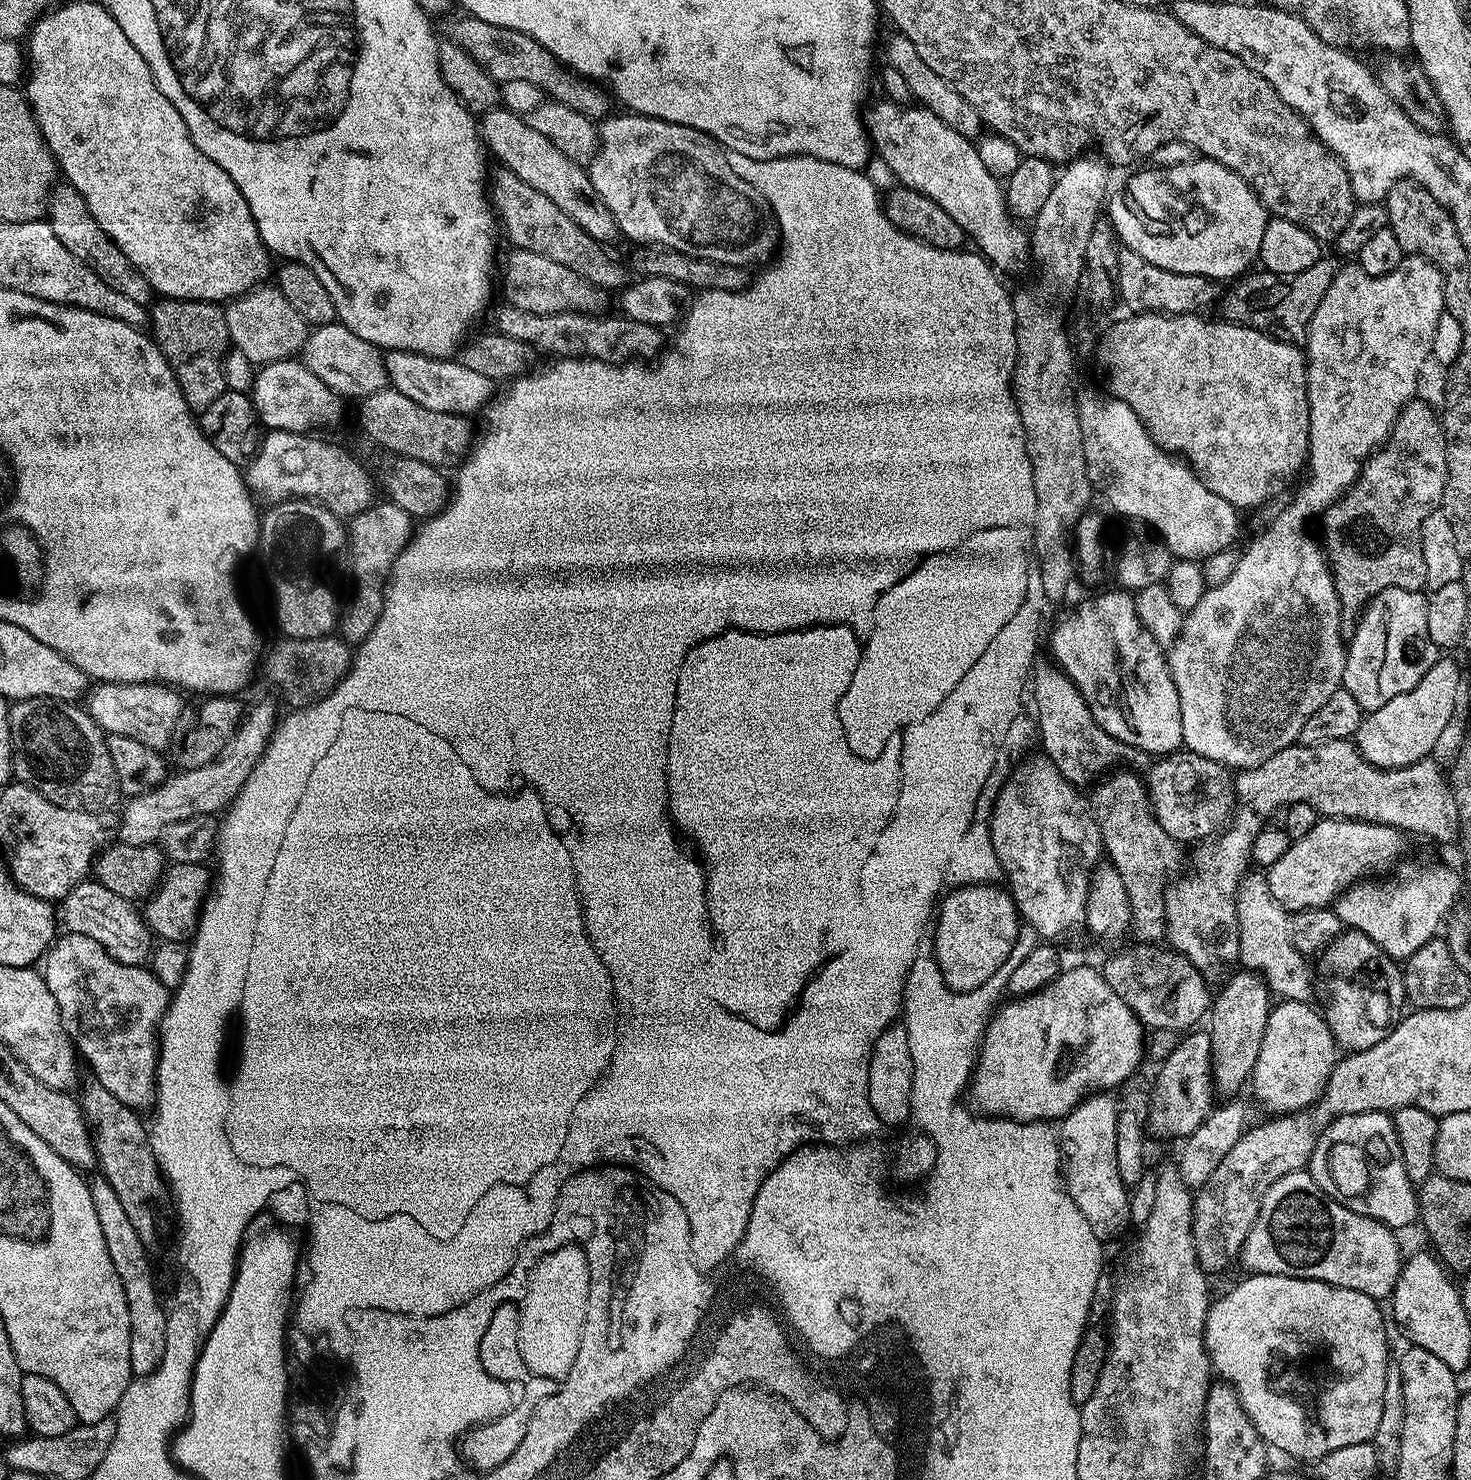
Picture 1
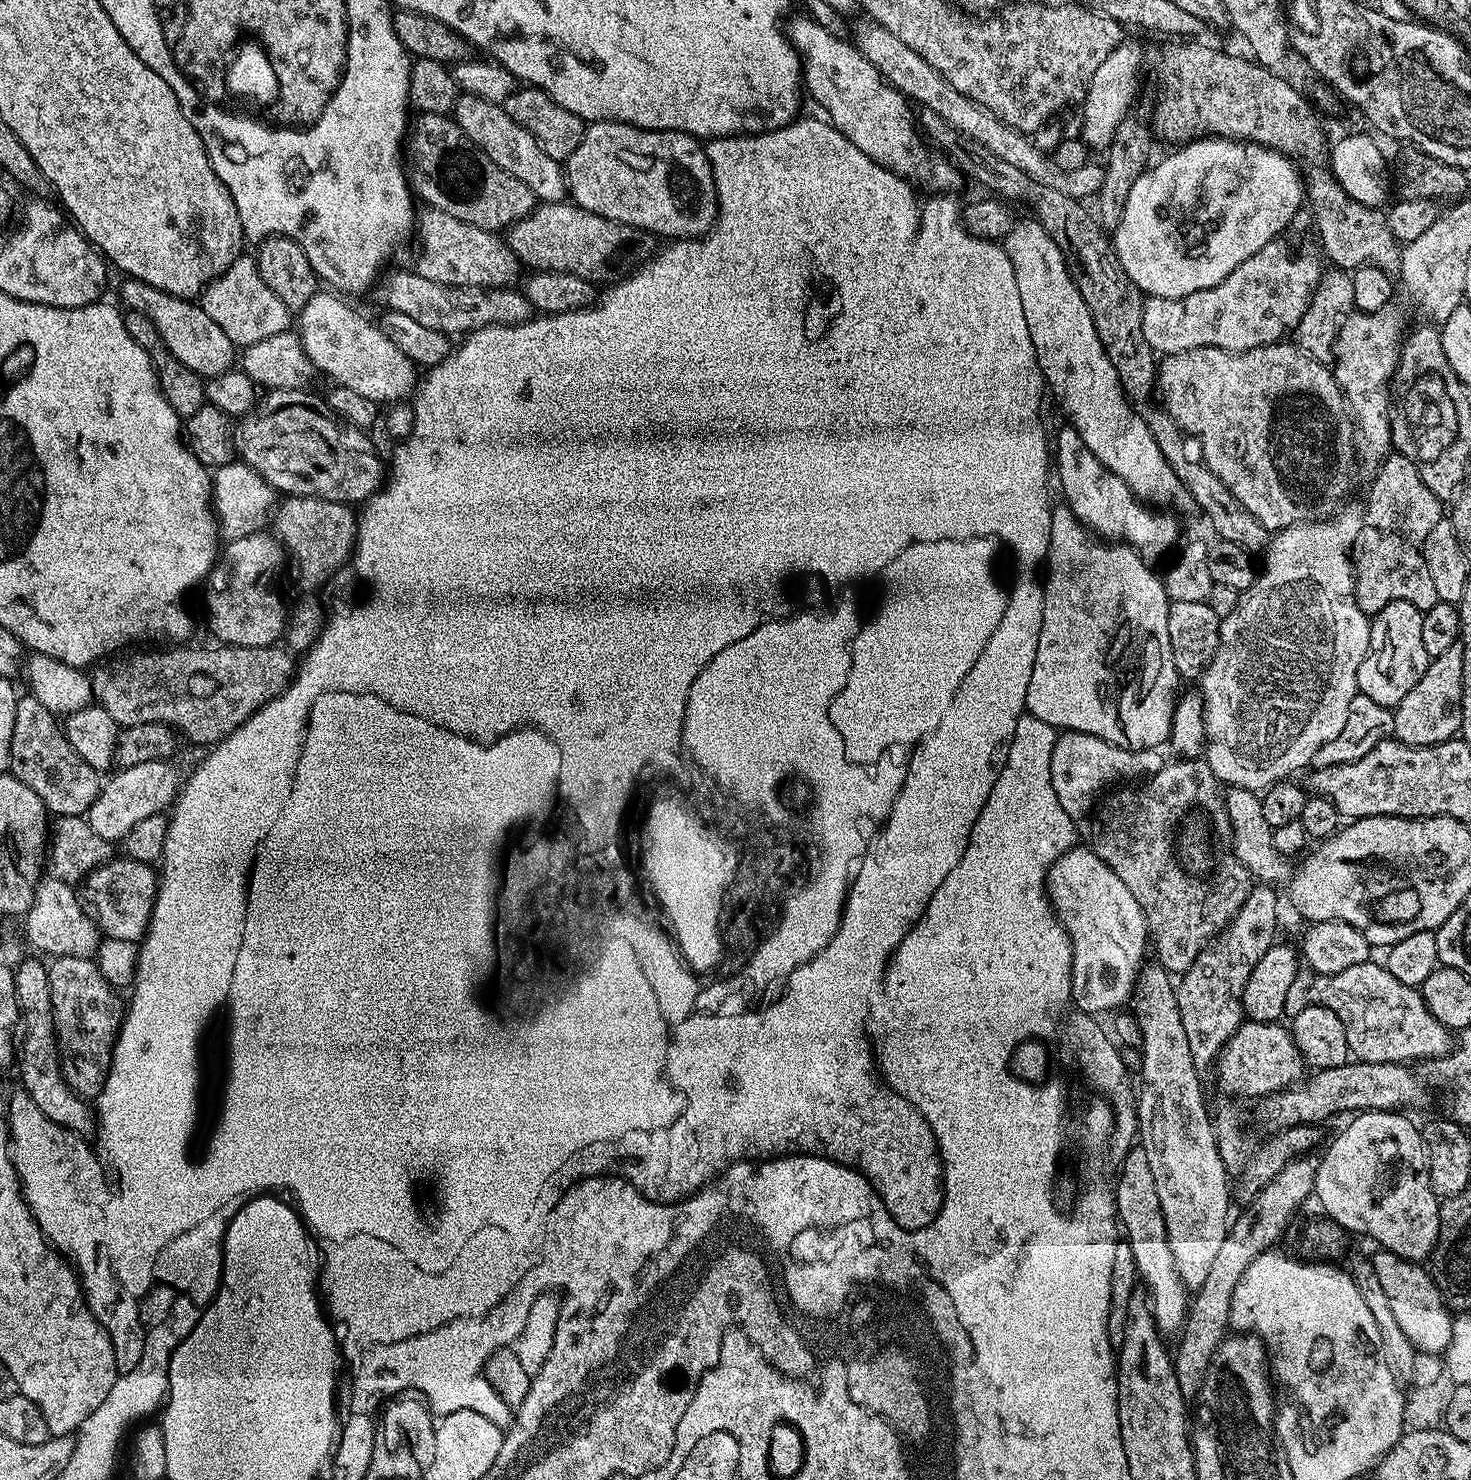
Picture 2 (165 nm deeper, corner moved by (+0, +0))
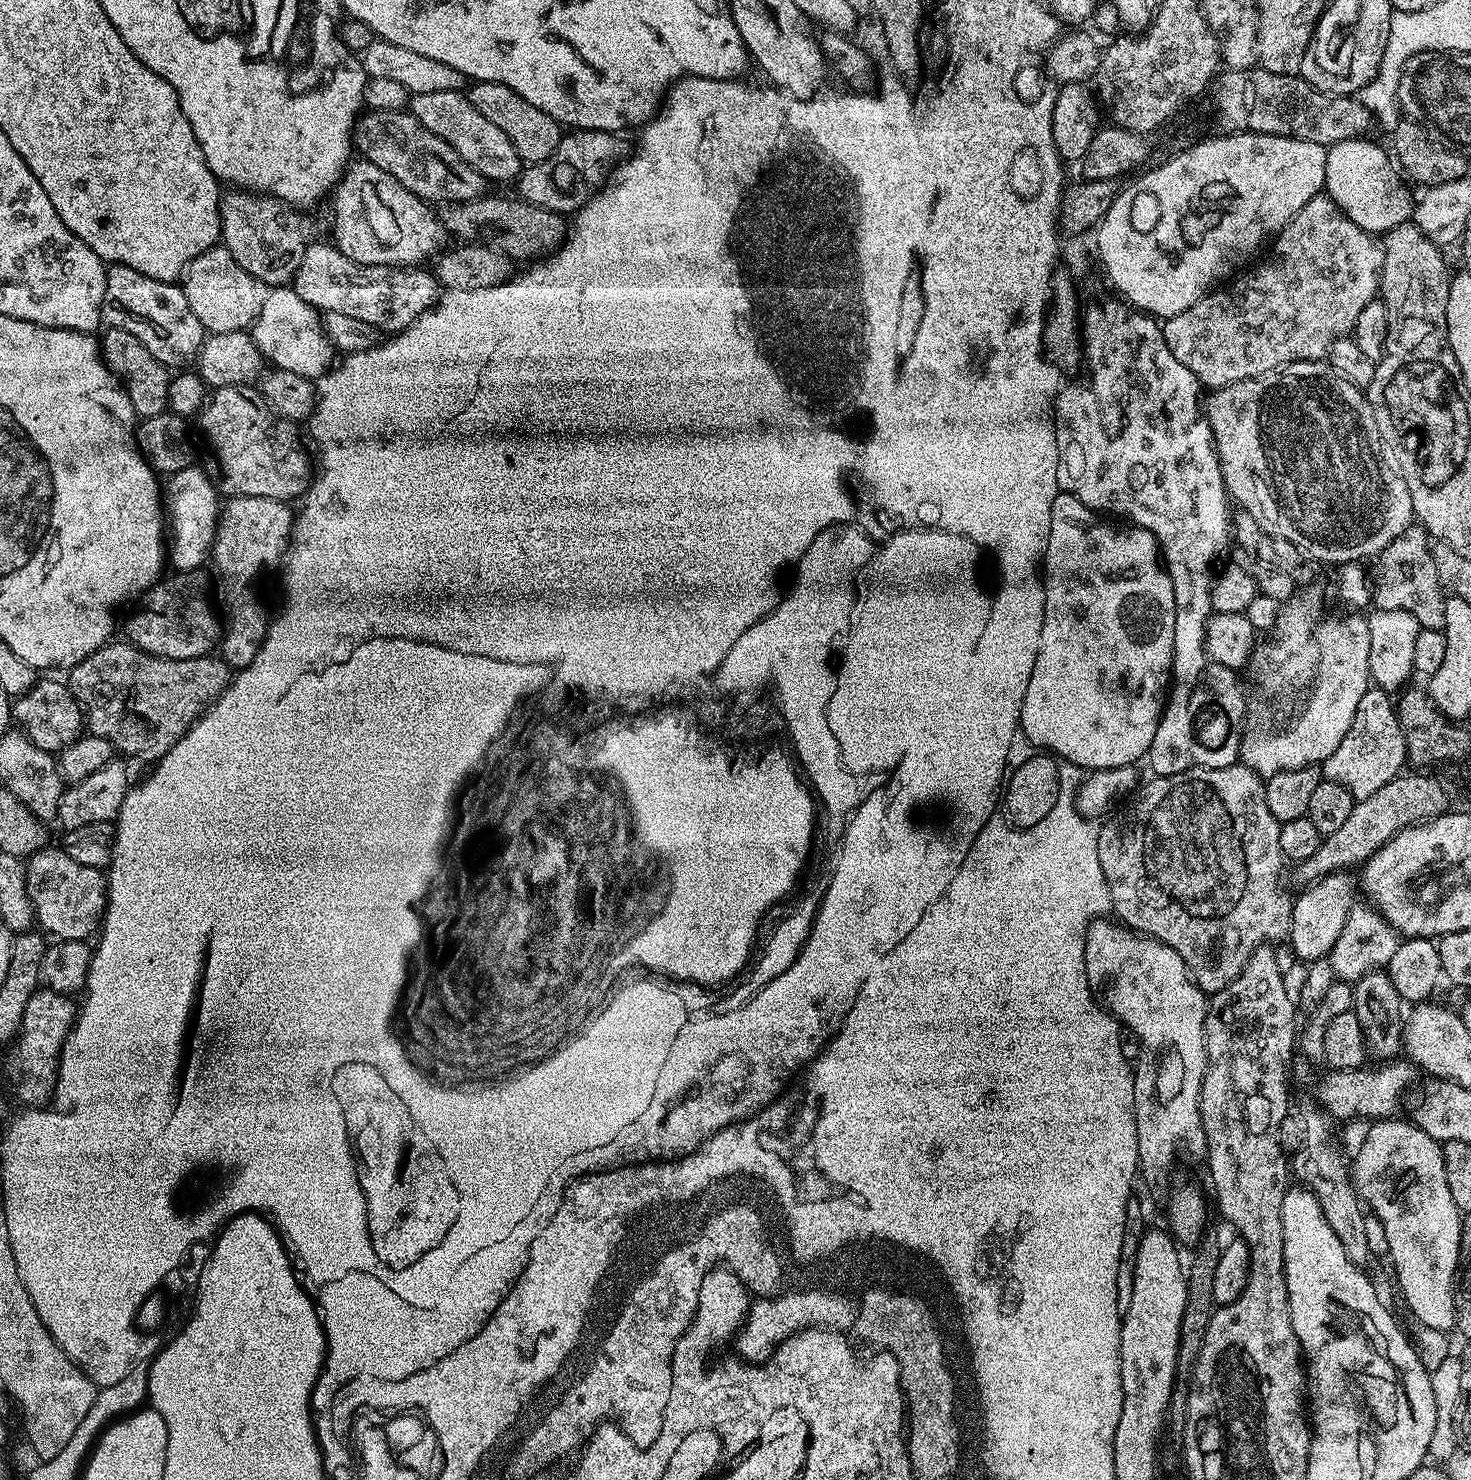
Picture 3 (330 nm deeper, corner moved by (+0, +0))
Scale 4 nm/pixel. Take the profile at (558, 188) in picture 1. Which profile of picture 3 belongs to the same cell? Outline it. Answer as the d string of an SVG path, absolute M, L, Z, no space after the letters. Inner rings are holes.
M438 90L434 94L418 94L410 100L410 111L412 117L430 134L438 134L442 142L446 142L459 154L462 162L466 162L485 181L512 180L515 181L522 171L522 161L518 150L514 150L514 142L489 122L485 116L474 110L472 103L468 101L467 95L460 90Z

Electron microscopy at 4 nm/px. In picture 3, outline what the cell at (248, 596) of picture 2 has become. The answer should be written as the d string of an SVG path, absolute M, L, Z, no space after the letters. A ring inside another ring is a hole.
M200 570L176 572L169 580L167 578L157 580L143 596L139 597L140 609L125 622L123 639L151 656L161 656L171 660L209 655L222 639L222 624L221 621L216 621L215 614L204 605L204 574Z

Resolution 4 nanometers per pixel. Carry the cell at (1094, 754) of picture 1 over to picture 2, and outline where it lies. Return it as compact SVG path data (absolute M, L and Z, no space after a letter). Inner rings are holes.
M1061 731L1050 754L1050 778L1054 794L1058 794L1058 803L1068 816L1081 818L1095 806L1096 799L1098 804L1103 788L1111 789L1121 782L1136 782L1162 770L1166 763L1166 757L1162 753L1160 748L1143 748L1132 752L1129 748L1114 746L1094 734Z

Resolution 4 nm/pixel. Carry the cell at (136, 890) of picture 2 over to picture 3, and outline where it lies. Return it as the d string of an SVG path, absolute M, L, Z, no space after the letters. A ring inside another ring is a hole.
M49 846L27 857L26 875L28 877L28 897L32 900L32 914L35 923L49 937L57 941L89 939L88 935L97 931L104 914L106 903L106 876L101 869L84 866L66 855L59 847Z

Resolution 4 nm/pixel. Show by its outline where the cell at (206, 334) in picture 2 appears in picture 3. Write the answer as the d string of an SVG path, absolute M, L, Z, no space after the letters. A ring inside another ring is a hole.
M125 264L108 268L102 320L113 328L130 330L158 362L172 370L191 365L188 363L199 357L206 339L202 322L198 322L194 310L190 310L190 302L186 302L186 294L179 283L143 276Z

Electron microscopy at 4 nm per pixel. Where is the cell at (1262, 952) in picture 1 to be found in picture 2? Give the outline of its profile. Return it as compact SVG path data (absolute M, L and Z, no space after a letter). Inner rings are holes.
M1369 962L1367 964L1359 964L1358 966L1350 966L1350 970L1342 970L1342 974L1316 976L1313 981L1312 989L1309 990L1309 997L1307 999L1313 1004L1320 1004L1323 1008L1329 1008L1334 1010L1334 1014L1338 1014L1338 1022L1342 1022L1342 1030L1346 1030L1346 1046L1349 1053L1361 1064L1404 1064L1405 1062L1412 1062L1408 1060L1427 1062L1429 1060L1436 1060L1439 1056L1444 1056L1447 1052L1451 1052L1454 1047L1453 1033L1442 1022L1438 1022L1438 1018L1434 1018L1434 1014L1430 1014L1430 1010L1420 996L1419 991L1406 986L1402 982L1398 982L1398 978L1394 978L1394 974L1390 974L1390 970L1383 963L1375 964L1375 962Z

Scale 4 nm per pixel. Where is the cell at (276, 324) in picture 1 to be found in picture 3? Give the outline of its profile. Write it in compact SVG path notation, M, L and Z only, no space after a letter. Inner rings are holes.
M222 246L206 250L189 262L182 273L182 287L186 302L190 302L190 310L194 310L198 322L202 322L208 334L251 329L270 291L269 285L242 270L242 266L238 266Z

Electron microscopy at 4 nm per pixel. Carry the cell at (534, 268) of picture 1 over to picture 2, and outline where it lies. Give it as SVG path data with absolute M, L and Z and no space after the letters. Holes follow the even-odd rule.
M428 206L419 213L414 229L414 240L415 238L416 264L414 264L414 271L422 278L430 278L430 282L438 282L446 286L462 286L463 288L506 288L515 285L521 279L521 262L510 250L508 241L503 235L487 232L478 226L470 226L470 222L458 222L458 218L450 218L450 214L437 208Z

